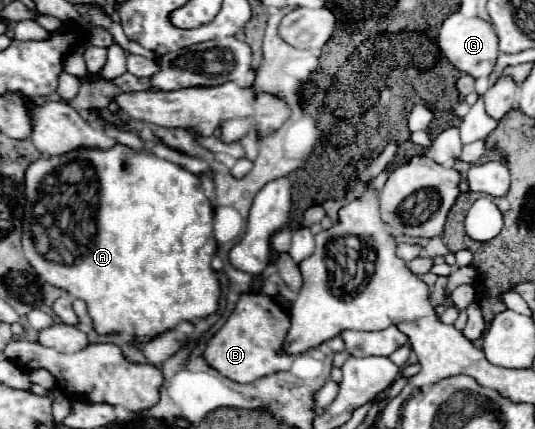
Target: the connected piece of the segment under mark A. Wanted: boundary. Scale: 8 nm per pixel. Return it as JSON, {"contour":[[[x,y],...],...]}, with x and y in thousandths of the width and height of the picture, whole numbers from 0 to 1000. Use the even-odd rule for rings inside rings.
{"contour":[[[219,336],[207,350],[136,350],[118,364],[103,368],[77,368],[62,378],[50,401],[47,401],[47,452],[50,452],[50,476],[47,476],[47,508],[43,508],[43,587],[54,606],[54,615],[65,625],[73,648],[84,657],[118,671],[140,695],[151,695],[163,704],[166,737],[174,746],[174,769],[181,779],[207,779],[207,774],[234,774],[245,779],[249,802],[252,788],[282,788],[282,779],[297,779],[297,769],[320,769],[320,760],[331,760],[346,746],[372,746],[391,732],[398,732],[409,713],[413,695],[413,662],[406,653],[402,629],[394,625],[394,606],[406,583],[406,564],[398,555],[398,531],[391,536],[391,462],[376,443],[376,420],[372,410],[350,401],[346,392],[316,378],[316,373],[297,373],[282,354],[256,354],[237,340]],[[230,378],[241,387],[230,392]]]}

